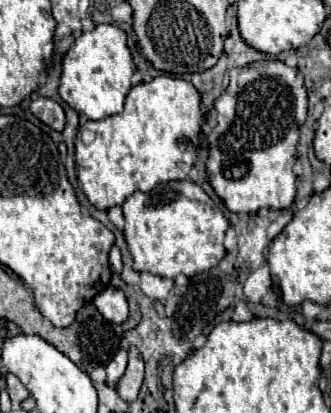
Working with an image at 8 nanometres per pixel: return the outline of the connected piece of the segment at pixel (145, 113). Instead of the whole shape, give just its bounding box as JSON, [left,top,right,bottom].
[75,76,201,210]

